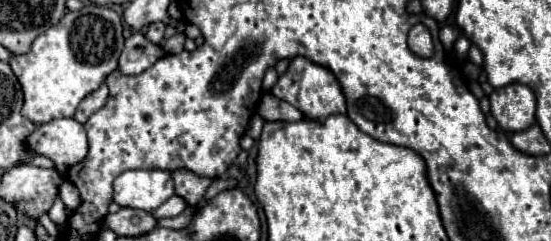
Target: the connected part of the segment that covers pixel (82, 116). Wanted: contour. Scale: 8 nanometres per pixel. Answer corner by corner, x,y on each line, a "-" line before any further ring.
101,84
101,88
99,88
99,90
95,90
93,94
85,96
85,98
81,100
81,104
79,104
79,108
77,108
77,112
75,112
75,116
73,116
73,118
75,118
77,122
85,124
85,122
87,122
87,118
89,118
93,112
97,112
99,108
103,108
103,106
105,106
107,96
109,96
107,86
105,86
105,84

